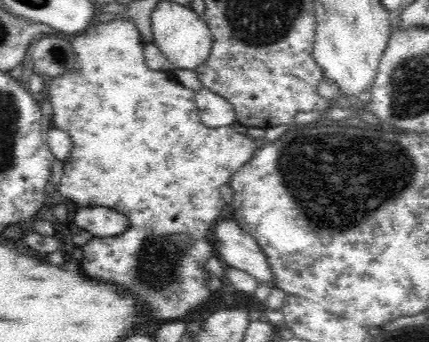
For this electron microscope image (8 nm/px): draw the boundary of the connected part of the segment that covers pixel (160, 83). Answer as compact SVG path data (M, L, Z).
M115 18L111 21L106 19L99 21L83 31L83 35L75 37L71 44L73 44L73 50L77 52L73 71L50 78L46 84L49 101L53 108L53 127L66 131L73 140L73 149L71 149L67 163L63 163L64 174L57 189L64 201L75 203L81 207L99 207L101 205L119 211L128 219L127 229L123 233L111 237L94 236L89 243L83 245L81 247L83 258L80 261L80 267L83 267L83 271L91 279L99 279L103 283L117 283L115 287L129 291L131 295L141 301L140 304L145 307L147 315L151 315L149 319L161 319L165 322L183 320L191 311L201 307L203 303L212 303L215 294L209 291L210 273L205 265L216 253L214 245L209 239L209 231L214 229L217 217L225 204L219 189L221 189L221 185L230 183L231 177L237 173L241 165L245 165L253 157L260 143L246 134L238 133L233 126L207 127L199 118L195 92L189 87L183 87L172 71L153 71L146 64L143 51L144 41L141 40L141 32L133 24L133 20Z

